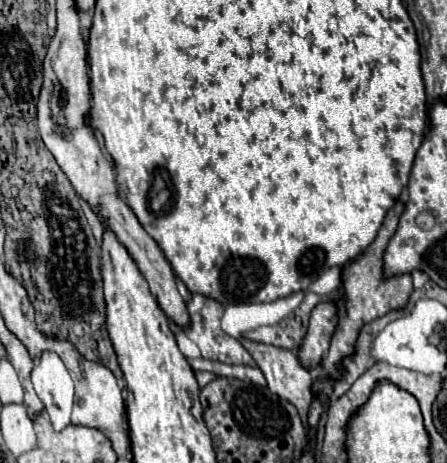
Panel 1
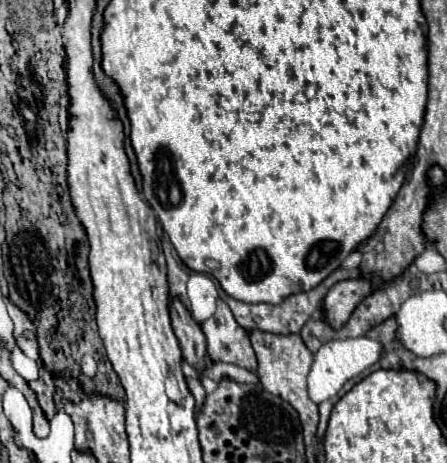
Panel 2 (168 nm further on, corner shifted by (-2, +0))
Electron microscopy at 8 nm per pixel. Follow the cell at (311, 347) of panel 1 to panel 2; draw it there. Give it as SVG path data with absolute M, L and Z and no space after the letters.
M349 278L349 280L337 282L323 300L323 308L327 310L325 318L329 320L329 324L333 328L343 326L347 322L347 318L351 316L351 312L355 310L355 306L367 294L371 294L371 290L373 290L373 286L365 278Z

